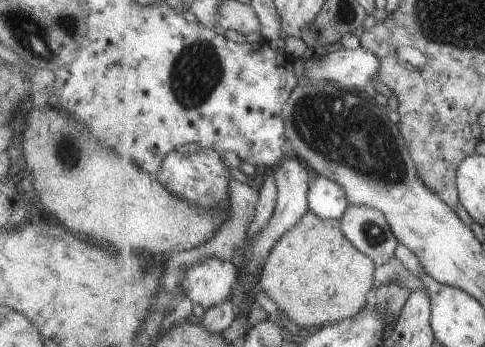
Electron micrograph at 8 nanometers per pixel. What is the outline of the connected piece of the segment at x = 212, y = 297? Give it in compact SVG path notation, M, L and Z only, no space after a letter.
M208 258L194 264L185 274L184 295L206 309L232 299L234 288L241 281L239 267L233 260Z

